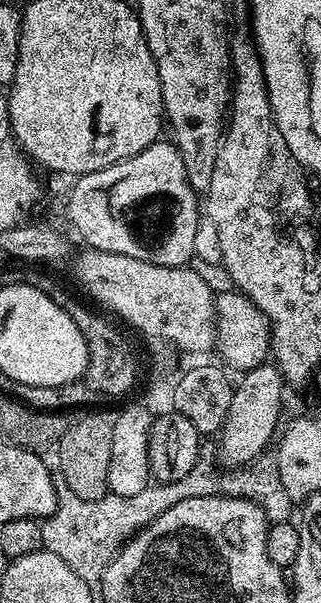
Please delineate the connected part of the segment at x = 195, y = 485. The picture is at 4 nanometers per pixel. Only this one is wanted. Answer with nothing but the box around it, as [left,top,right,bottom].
[41,443,295,585]

